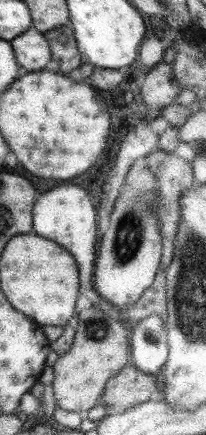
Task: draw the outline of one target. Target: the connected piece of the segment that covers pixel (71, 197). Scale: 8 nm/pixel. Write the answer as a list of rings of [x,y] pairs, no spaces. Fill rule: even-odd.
[[[60,186],[54,190],[48,190],[38,198],[34,204],[34,234],[40,234],[42,238],[51,242],[66,246],[70,254],[78,260],[78,270],[82,270],[81,293],[92,304],[101,303],[99,294],[92,290],[92,270],[96,258],[96,210],[90,202],[90,196],[78,188],[78,186]]]

